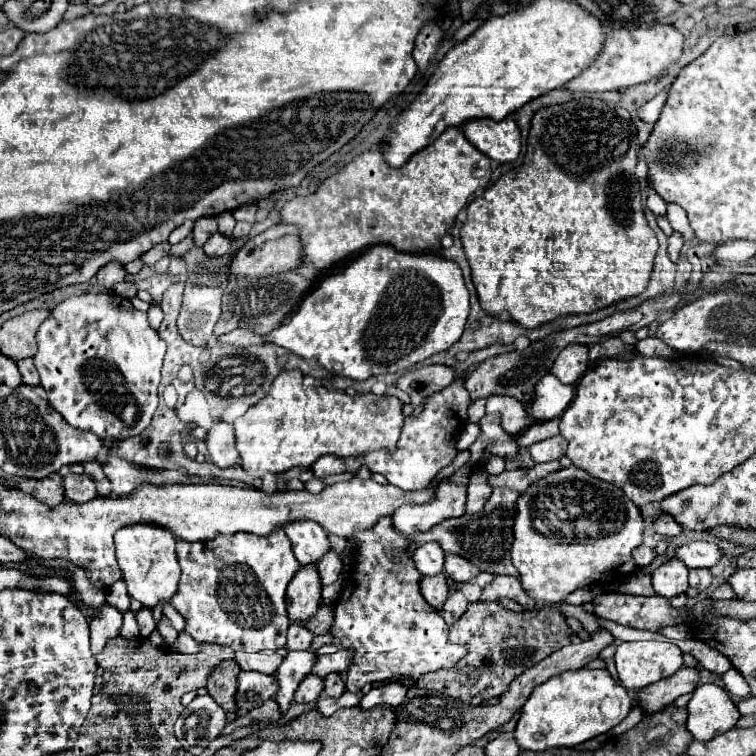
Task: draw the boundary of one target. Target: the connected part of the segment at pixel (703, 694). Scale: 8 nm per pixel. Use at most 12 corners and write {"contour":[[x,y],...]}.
{"contour":[[717,684],[697,686],[687,730],[699,742],[731,730],[741,718]]}

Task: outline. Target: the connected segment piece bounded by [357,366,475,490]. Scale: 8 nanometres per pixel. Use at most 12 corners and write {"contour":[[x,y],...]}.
{"contour":[[465,370],[405,418],[399,446],[359,454],[401,490],[427,486],[459,454],[473,402]]}

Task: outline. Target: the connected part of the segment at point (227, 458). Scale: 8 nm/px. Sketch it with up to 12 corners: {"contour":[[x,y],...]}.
{"contour":[[215,422],[205,438],[207,454],[219,468],[239,462],[229,422]]}

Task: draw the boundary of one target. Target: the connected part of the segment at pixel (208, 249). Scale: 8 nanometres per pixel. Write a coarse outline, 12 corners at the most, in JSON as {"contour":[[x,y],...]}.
{"contour":[[221,232],[205,242],[207,256],[223,256],[233,240]]}

